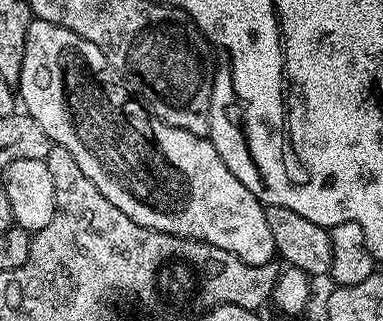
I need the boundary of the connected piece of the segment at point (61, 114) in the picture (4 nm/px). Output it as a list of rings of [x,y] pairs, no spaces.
[[[33,18],[26,29],[19,102],[27,115],[42,125],[42,133],[46,133],[55,146],[67,149],[70,157],[78,161],[78,169],[98,185],[98,193],[102,193],[110,205],[118,205],[130,221],[138,221],[138,225],[143,227],[208,242],[252,266],[273,262],[278,252],[276,238],[274,233],[270,233],[266,221],[265,204],[254,197],[254,193],[250,193],[250,189],[246,189],[230,169],[226,169],[212,140],[154,118],[139,98],[128,99],[127,90],[129,88],[118,78],[114,65],[106,61],[98,45],[90,45],[86,37],[70,33],[70,29],[62,29],[62,25],[50,25],[50,21]]]

